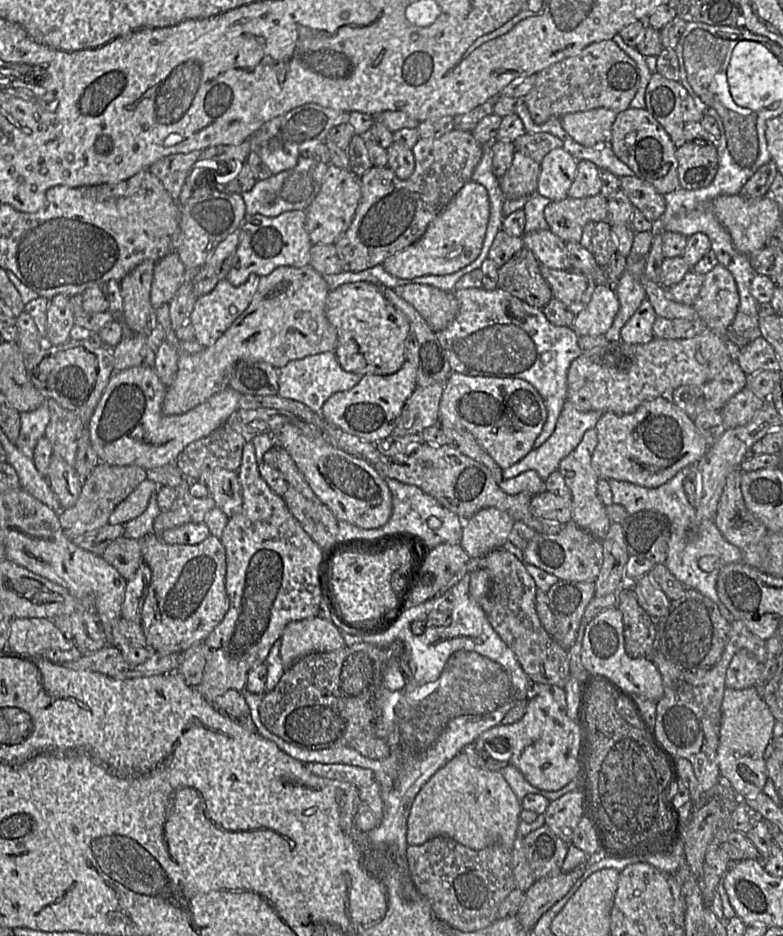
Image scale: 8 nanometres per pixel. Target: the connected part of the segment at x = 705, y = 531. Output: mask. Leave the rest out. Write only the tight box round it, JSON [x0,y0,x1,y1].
[607,464,743,622]

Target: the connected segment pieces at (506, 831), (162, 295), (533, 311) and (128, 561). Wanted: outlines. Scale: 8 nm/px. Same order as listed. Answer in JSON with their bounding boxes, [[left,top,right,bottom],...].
[[407,751,522,852],[150,252,186,310],[436,289,583,450],[101,538,144,580]]

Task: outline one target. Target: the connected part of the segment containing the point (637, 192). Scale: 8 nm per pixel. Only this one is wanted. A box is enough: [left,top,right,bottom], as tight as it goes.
[619,177,665,222]

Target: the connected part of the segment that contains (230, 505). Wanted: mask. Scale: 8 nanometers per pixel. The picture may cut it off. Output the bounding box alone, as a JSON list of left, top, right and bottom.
[200,469,243,517]

